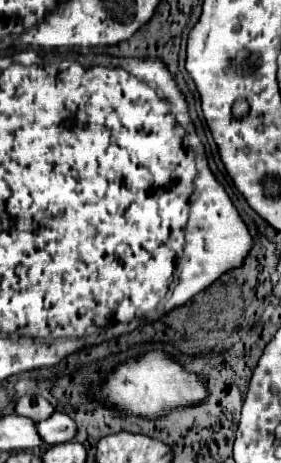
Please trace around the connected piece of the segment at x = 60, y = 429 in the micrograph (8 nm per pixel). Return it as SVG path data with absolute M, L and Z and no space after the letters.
M55 412L51 418L37 424L37 430L45 444L63 444L67 440L73 440L77 434L75 420L65 412Z

